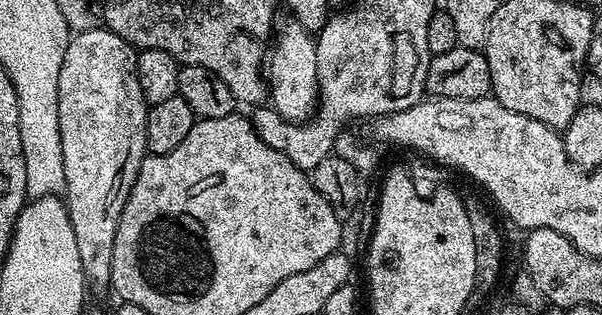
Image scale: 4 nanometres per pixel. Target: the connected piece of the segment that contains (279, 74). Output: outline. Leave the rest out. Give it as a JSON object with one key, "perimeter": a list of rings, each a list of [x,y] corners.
{"perimeter":[[[286,18],[283,24],[281,21],[277,25],[264,72],[268,77],[269,103],[274,111],[279,112],[285,120],[305,121],[315,111],[318,104],[318,67],[316,66],[315,43],[316,40],[312,33],[304,30],[304,26],[300,26],[300,22],[296,19]]]}

